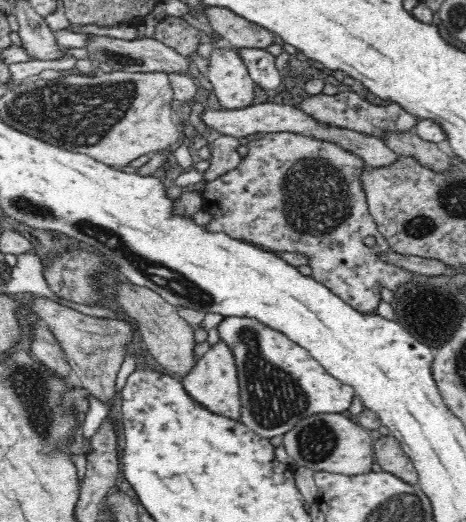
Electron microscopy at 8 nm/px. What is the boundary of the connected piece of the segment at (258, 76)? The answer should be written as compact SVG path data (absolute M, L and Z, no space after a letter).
M236 48L237 55L249 71L249 77L262 89L276 89L282 83L282 75L276 69L276 57L267 48Z

